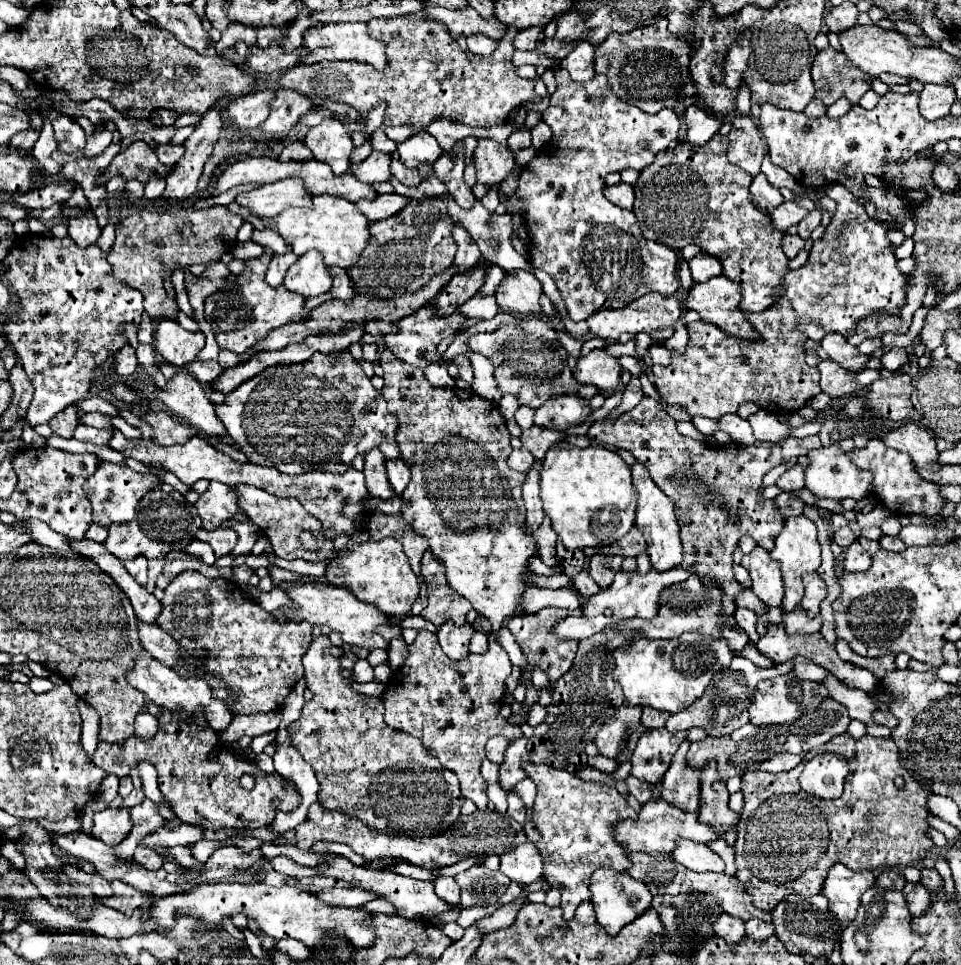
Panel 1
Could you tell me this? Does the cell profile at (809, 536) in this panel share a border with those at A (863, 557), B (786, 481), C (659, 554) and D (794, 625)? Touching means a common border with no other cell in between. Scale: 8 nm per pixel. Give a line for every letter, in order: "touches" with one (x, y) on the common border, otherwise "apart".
A: apart
B: apart
C: apart
D: touches (790, 611)

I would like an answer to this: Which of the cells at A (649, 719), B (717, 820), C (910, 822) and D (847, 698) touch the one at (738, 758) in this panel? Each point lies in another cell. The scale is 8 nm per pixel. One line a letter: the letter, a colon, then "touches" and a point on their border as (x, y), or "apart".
A: apart
B: touches (717, 768)
C: touches (771, 772)
D: touches (842, 705)

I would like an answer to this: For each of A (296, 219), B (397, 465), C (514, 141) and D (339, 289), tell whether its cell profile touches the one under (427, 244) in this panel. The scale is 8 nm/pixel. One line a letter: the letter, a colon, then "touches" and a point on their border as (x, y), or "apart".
A: touches (364, 248)
B: apart
C: apart
D: touches (352, 281)

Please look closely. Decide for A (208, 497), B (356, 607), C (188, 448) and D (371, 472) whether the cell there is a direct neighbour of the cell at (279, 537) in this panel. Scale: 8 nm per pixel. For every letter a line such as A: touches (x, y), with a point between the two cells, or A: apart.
A: touches (238, 502)
B: apart
C: touches (281, 497)
D: apart

